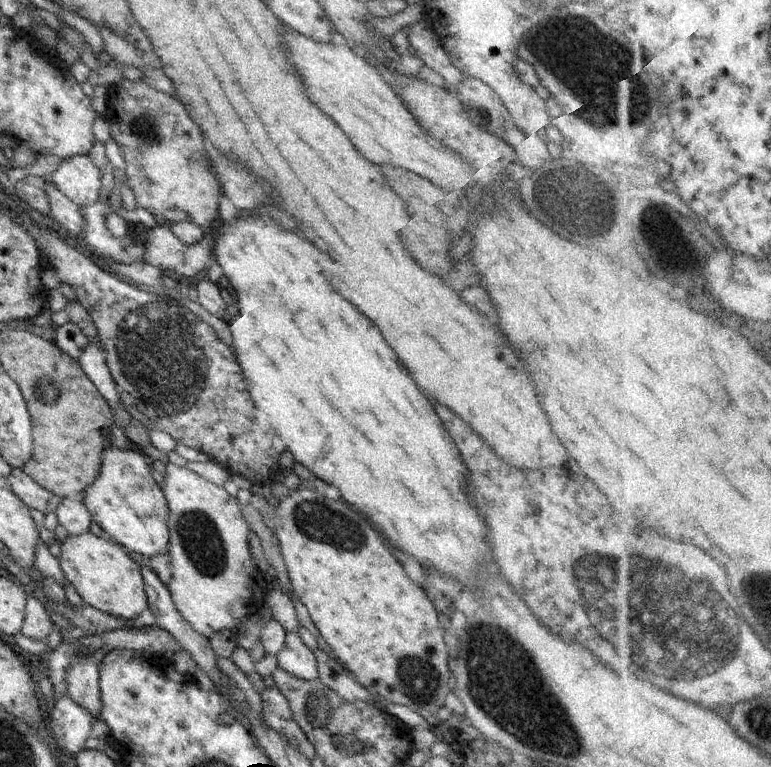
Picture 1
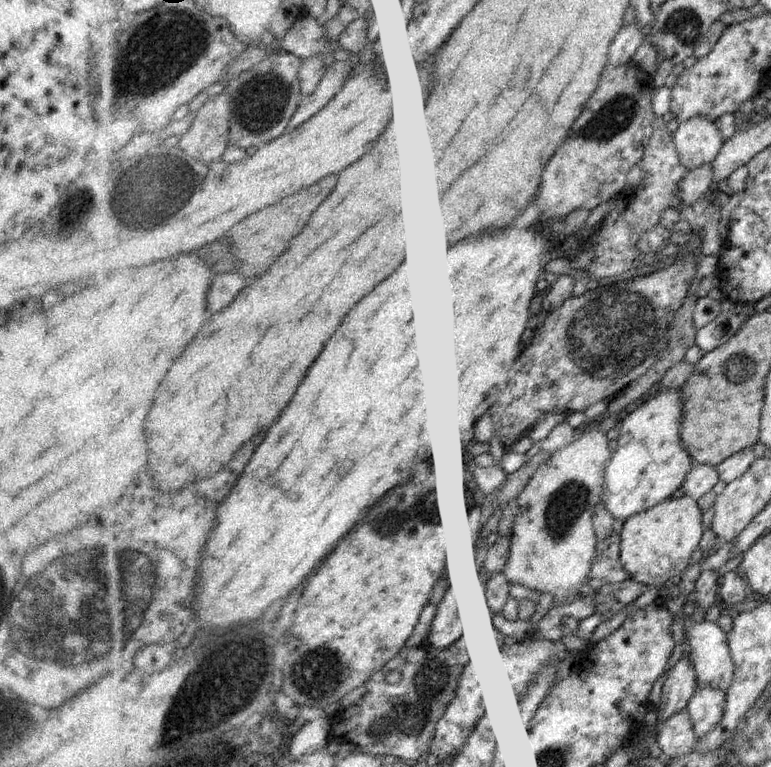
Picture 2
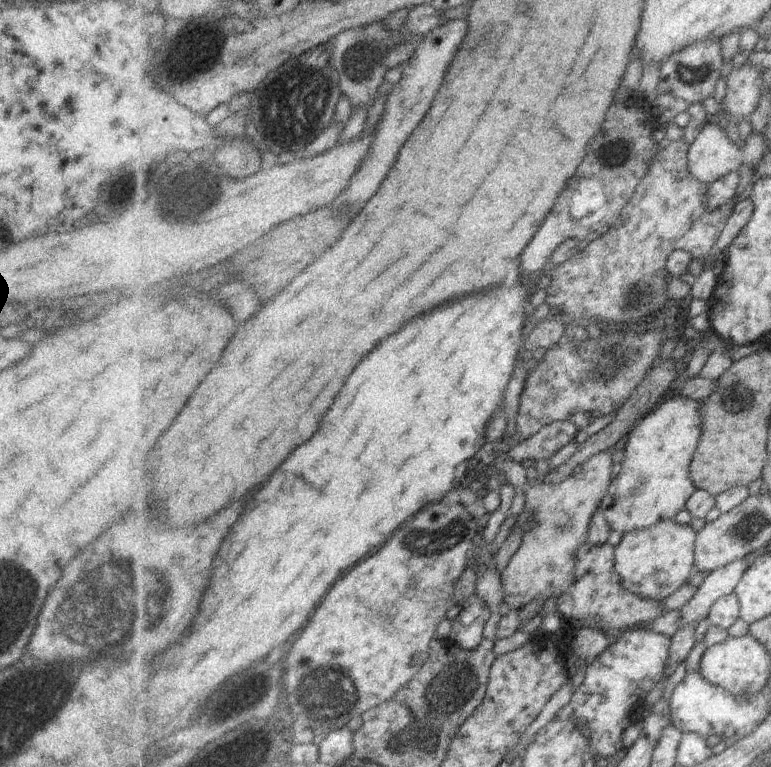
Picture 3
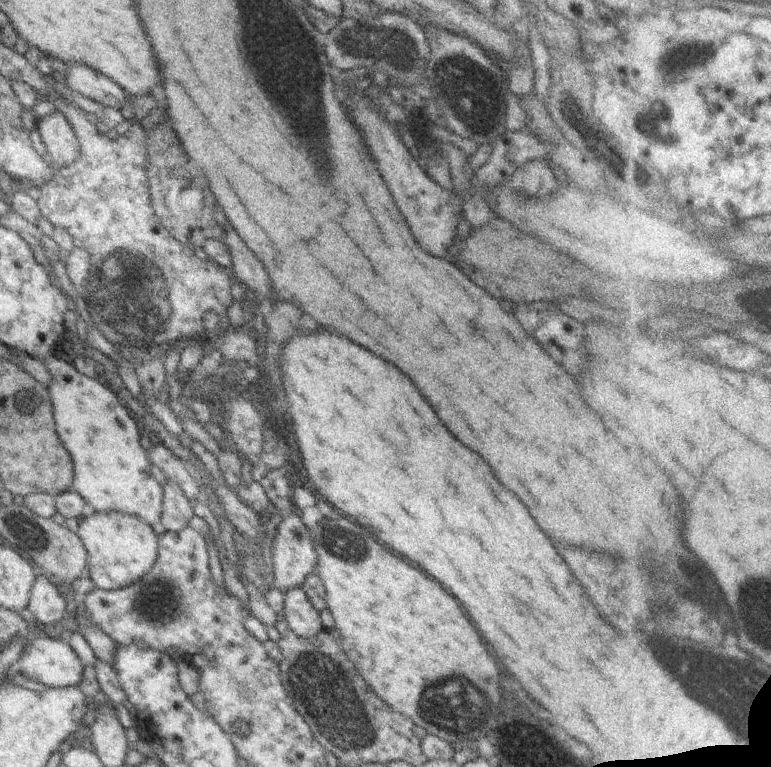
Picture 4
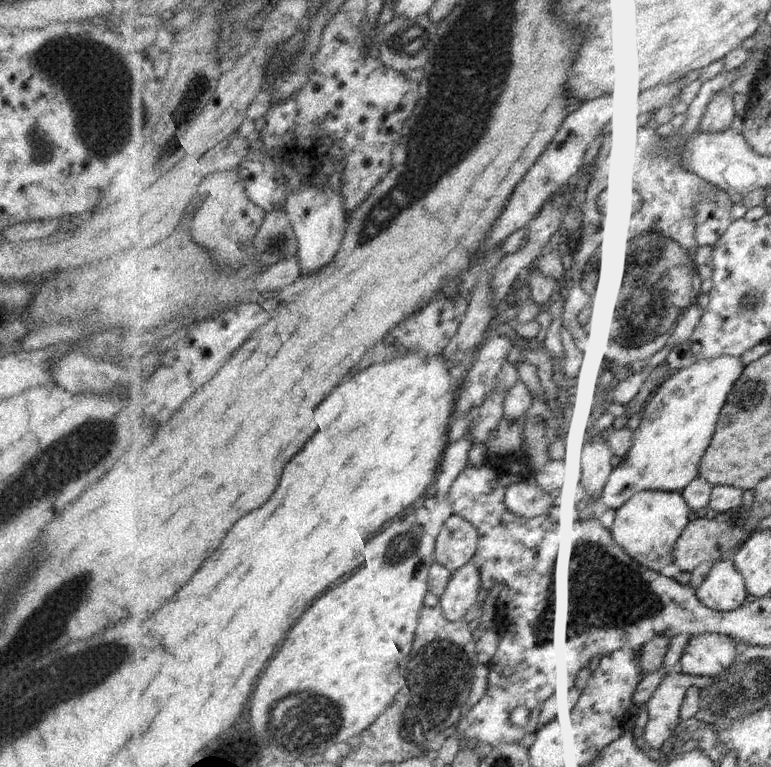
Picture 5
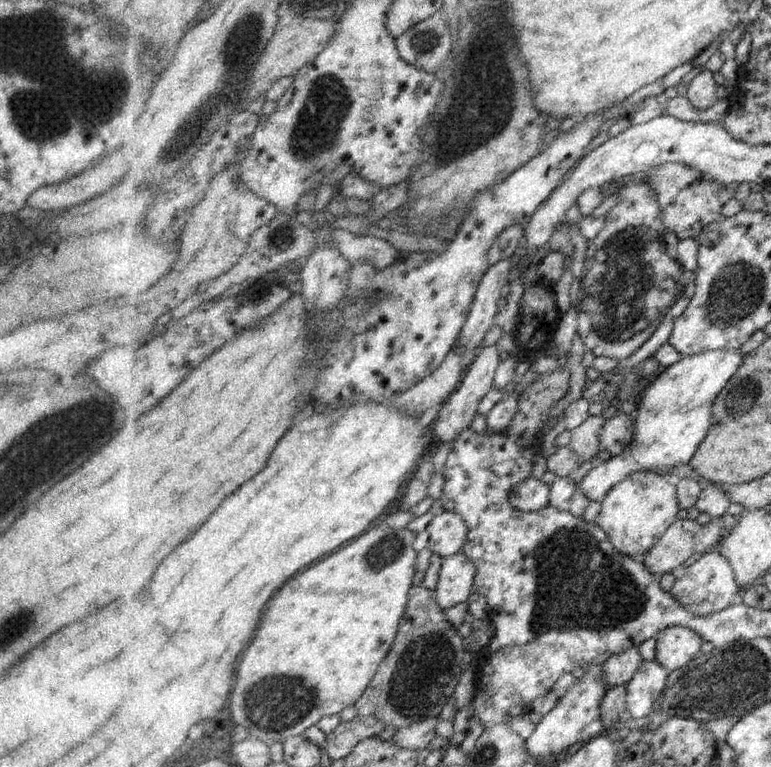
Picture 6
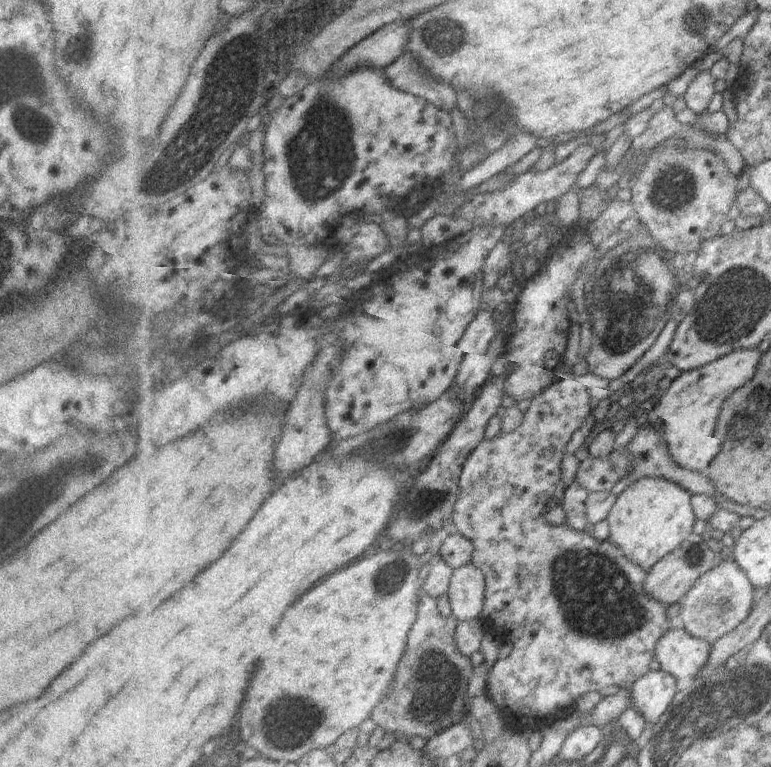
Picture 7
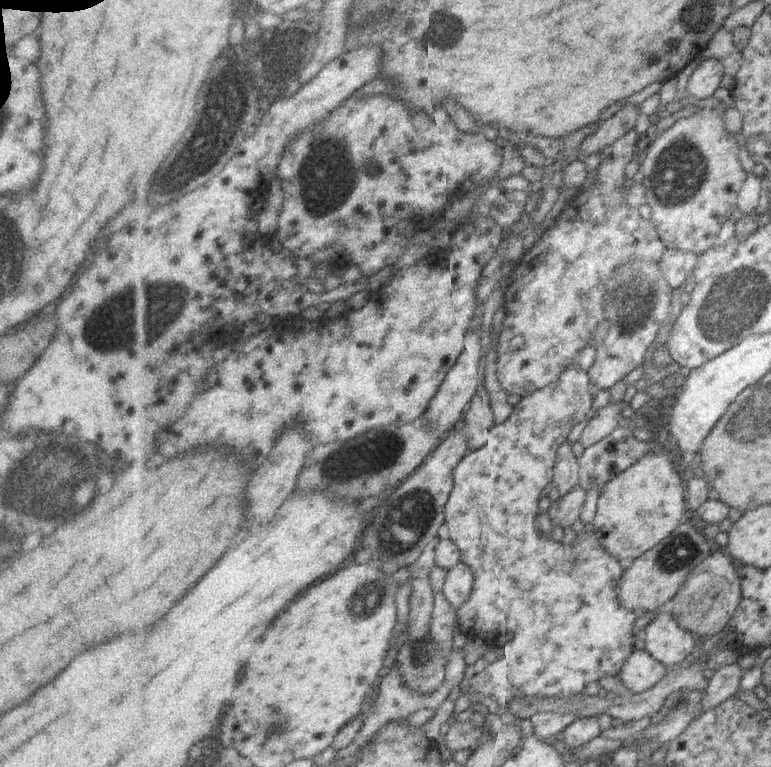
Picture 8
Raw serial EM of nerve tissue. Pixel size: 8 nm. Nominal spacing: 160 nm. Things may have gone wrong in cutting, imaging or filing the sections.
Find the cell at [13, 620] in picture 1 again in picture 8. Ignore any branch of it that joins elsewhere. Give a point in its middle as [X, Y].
[763, 538]

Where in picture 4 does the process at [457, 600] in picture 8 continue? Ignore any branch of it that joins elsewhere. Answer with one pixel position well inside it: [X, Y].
[304, 621]

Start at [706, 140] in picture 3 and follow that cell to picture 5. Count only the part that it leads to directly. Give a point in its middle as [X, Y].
[720, 115]

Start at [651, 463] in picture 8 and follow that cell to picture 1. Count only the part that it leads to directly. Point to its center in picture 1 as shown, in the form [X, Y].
[102, 573]

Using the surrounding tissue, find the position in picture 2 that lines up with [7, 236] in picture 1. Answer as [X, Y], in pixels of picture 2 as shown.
[768, 210]

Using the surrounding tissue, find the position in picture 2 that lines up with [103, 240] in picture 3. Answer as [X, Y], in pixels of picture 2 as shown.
[66, 238]

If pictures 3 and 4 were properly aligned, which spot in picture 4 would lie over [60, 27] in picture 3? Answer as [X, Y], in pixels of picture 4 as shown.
[710, 27]

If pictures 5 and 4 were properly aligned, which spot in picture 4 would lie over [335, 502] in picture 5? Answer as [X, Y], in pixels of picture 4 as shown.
[431, 494]

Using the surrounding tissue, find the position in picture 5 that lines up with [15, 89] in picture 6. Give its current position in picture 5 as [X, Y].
[23, 116]

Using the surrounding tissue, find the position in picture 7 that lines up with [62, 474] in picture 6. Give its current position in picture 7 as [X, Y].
[79, 495]

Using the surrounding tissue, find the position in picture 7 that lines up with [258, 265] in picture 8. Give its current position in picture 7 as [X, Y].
[252, 257]

